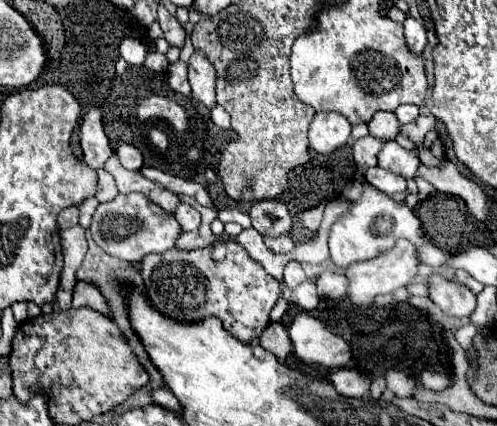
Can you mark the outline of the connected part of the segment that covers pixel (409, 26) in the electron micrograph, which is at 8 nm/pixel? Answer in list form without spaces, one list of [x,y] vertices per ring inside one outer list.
[[[410,15],[404,21],[404,39],[406,39],[406,45],[408,45],[410,53],[414,53],[414,55],[422,55],[424,53],[426,31],[424,31],[422,23],[416,21],[416,19],[412,19]]]

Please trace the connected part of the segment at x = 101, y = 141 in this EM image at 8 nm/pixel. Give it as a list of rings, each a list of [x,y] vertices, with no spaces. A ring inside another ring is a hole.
[[[91,105],[80,125],[80,145],[83,161],[90,169],[104,169],[104,163],[112,157],[110,141],[103,127],[102,109]]]

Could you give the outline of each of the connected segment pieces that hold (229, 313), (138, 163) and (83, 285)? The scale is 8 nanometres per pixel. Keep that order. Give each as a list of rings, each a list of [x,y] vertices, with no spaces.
[[[232,239],[196,251],[174,249],[162,255],[146,255],[146,259],[142,259],[142,277],[152,307],[162,315],[180,323],[216,317],[228,333],[244,343],[260,337],[268,327],[268,315],[280,295],[278,281],[268,275],[264,267],[258,267],[258,263],[246,255],[246,249]]]
[[[122,143],[116,151],[116,157],[120,159],[122,167],[130,169],[130,171],[138,171],[142,167],[142,153],[134,147],[134,145],[128,145],[128,143]]]
[[[78,281],[74,287],[74,301],[72,307],[90,307],[106,317],[110,317],[110,307],[104,299],[104,295],[88,281]]]

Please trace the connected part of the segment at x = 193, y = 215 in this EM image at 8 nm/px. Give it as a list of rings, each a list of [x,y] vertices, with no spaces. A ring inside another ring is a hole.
[[[182,203],[182,205],[174,211],[174,217],[178,219],[182,231],[194,231],[194,229],[200,227],[200,213],[198,213],[192,205]]]

